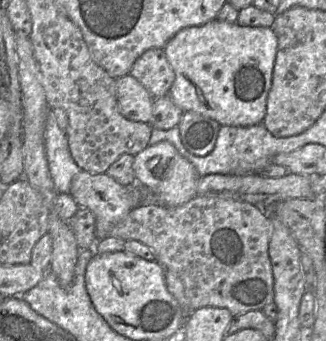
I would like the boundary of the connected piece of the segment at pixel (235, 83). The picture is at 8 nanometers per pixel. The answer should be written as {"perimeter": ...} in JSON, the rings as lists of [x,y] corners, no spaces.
{"perimeter":[[[216,18],[201,26],[183,28],[163,47],[175,73],[168,95],[183,112],[193,111],[215,120],[221,126],[246,127],[262,123],[272,85],[277,46],[277,37],[269,27],[242,27],[236,22],[222,22]]]}

